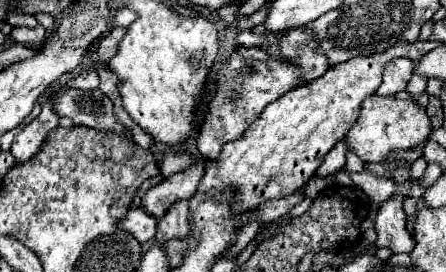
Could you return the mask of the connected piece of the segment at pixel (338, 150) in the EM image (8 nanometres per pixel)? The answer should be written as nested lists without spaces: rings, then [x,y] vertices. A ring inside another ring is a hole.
[[[338,141],[338,145],[334,145],[332,151],[324,158],[324,163],[318,167],[315,175],[318,177],[328,177],[336,173],[336,169],[340,169],[346,163],[346,143]]]

